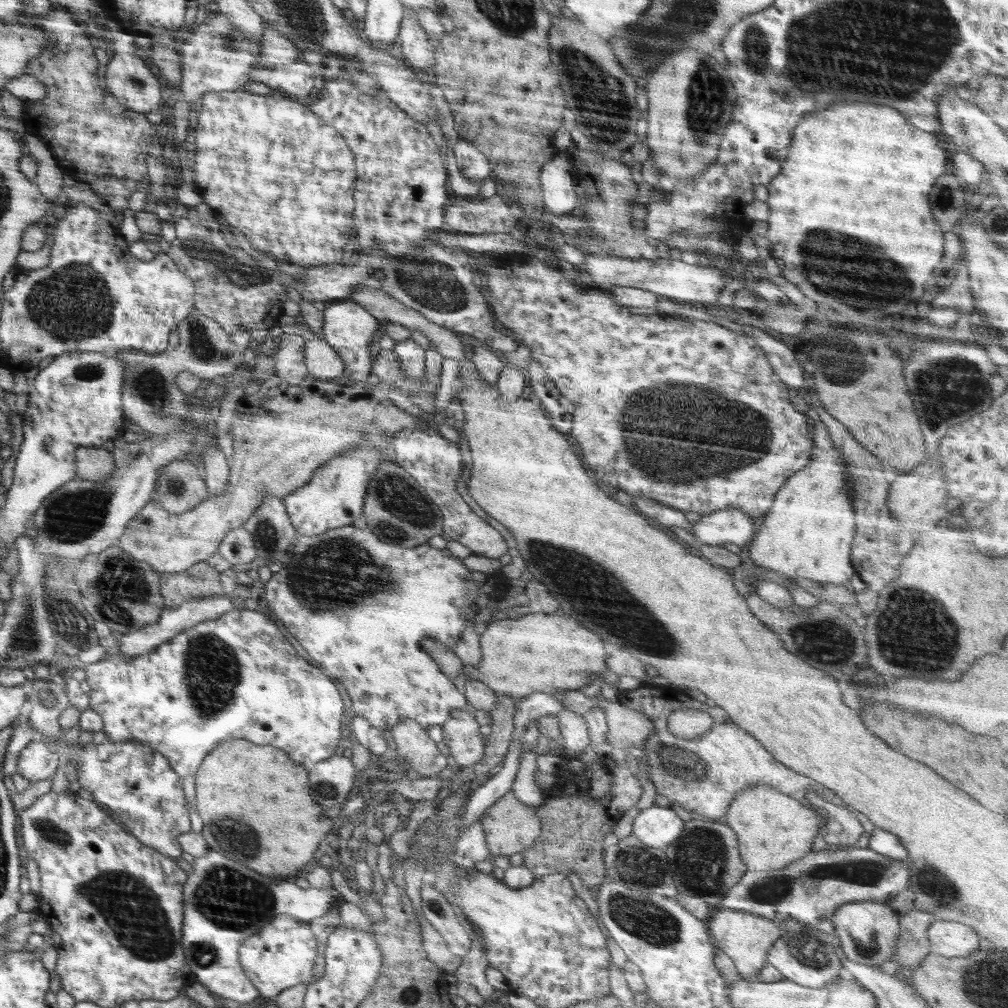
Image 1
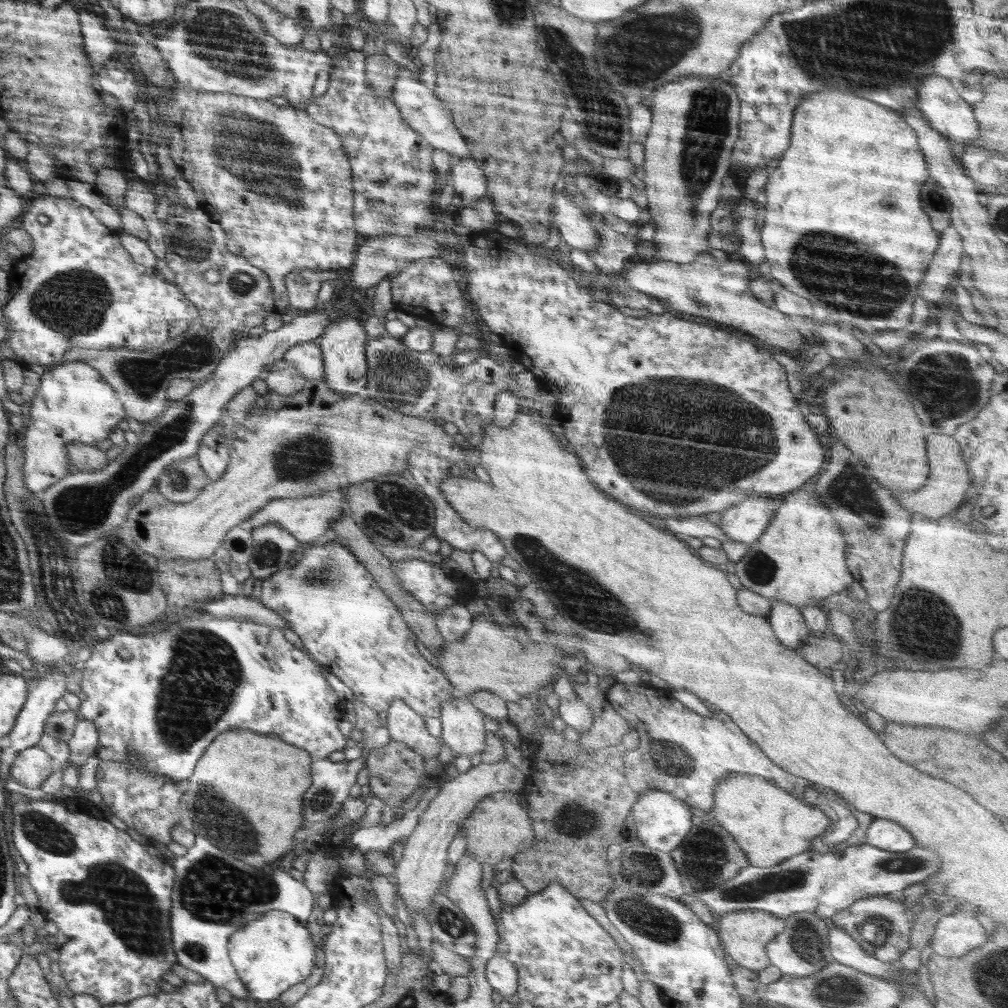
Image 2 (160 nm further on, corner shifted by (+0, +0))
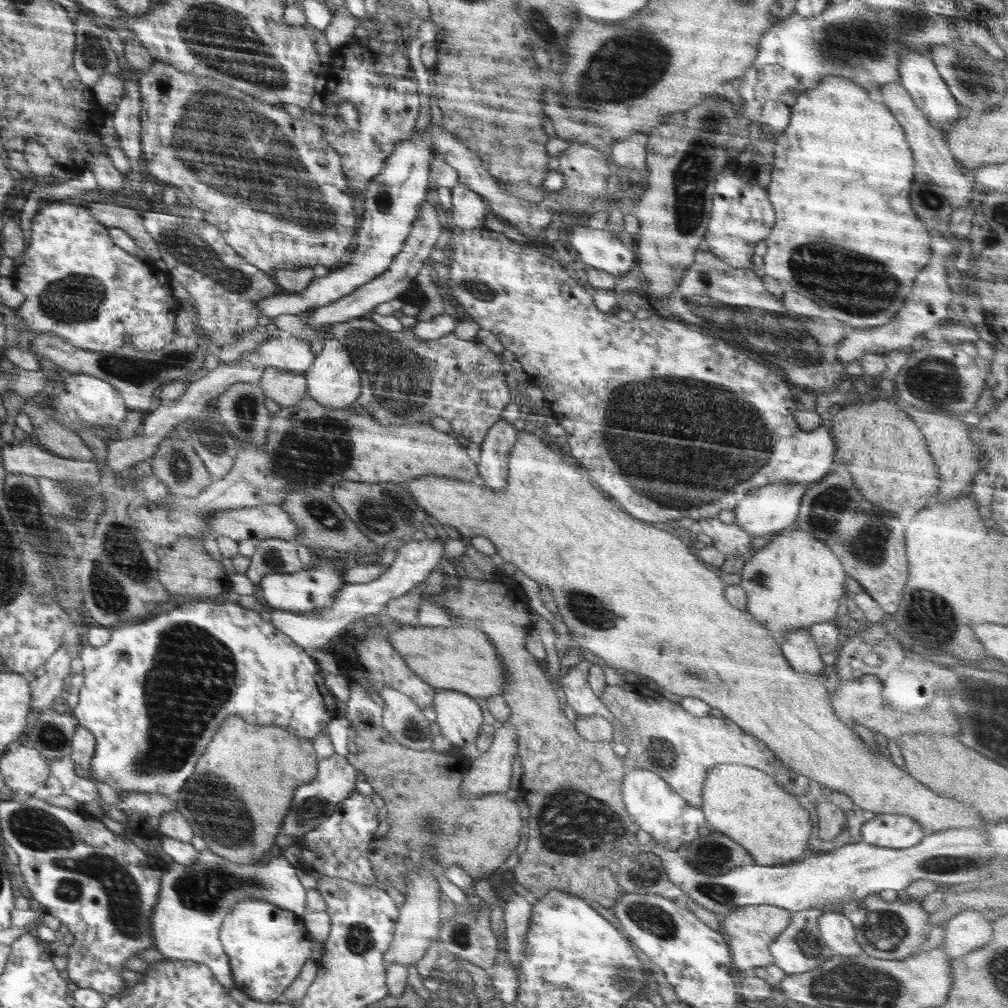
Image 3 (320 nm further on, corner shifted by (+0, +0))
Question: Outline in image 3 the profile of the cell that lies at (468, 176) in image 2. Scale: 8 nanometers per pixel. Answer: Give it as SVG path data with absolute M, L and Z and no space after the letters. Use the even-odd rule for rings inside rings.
M463 182L451 188L451 225L461 229L484 227L484 220L490 216L485 198L470 190Z

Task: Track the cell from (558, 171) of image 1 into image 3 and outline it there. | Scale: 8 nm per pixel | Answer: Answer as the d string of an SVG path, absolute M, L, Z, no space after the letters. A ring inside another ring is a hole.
M572 224L568 231L568 246L586 264L608 272L617 280L636 262L636 247L628 249L610 231L592 229L585 224Z

